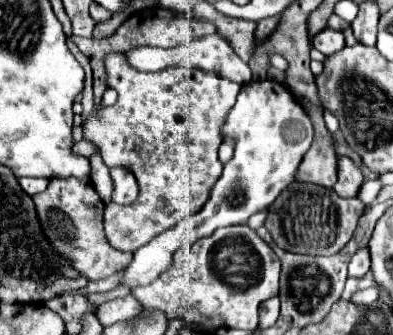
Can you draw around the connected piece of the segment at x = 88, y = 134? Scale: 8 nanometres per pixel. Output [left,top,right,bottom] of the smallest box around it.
[83,54,241,252]

